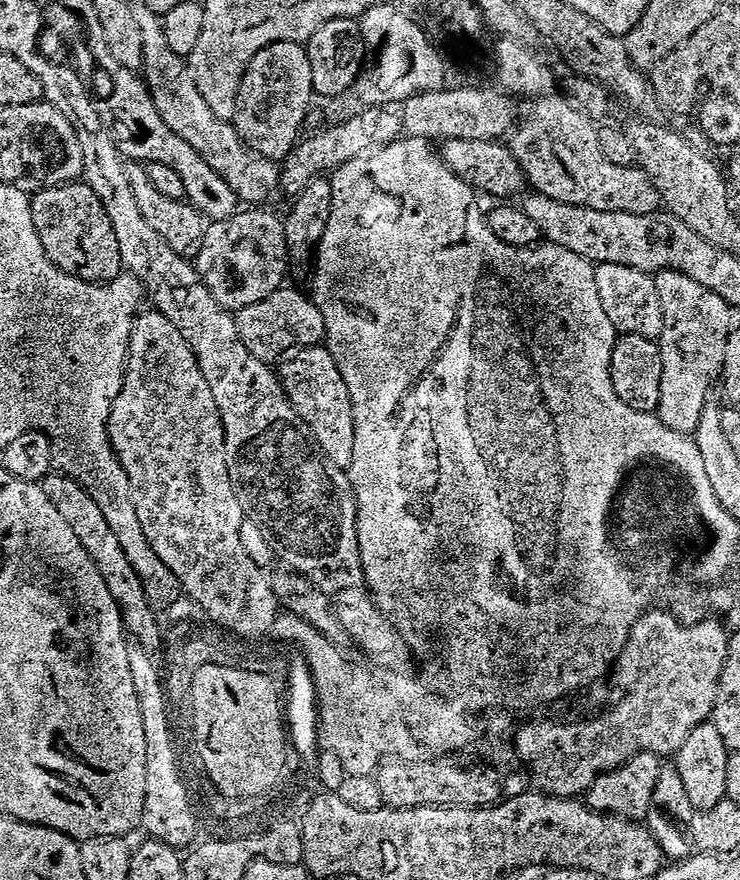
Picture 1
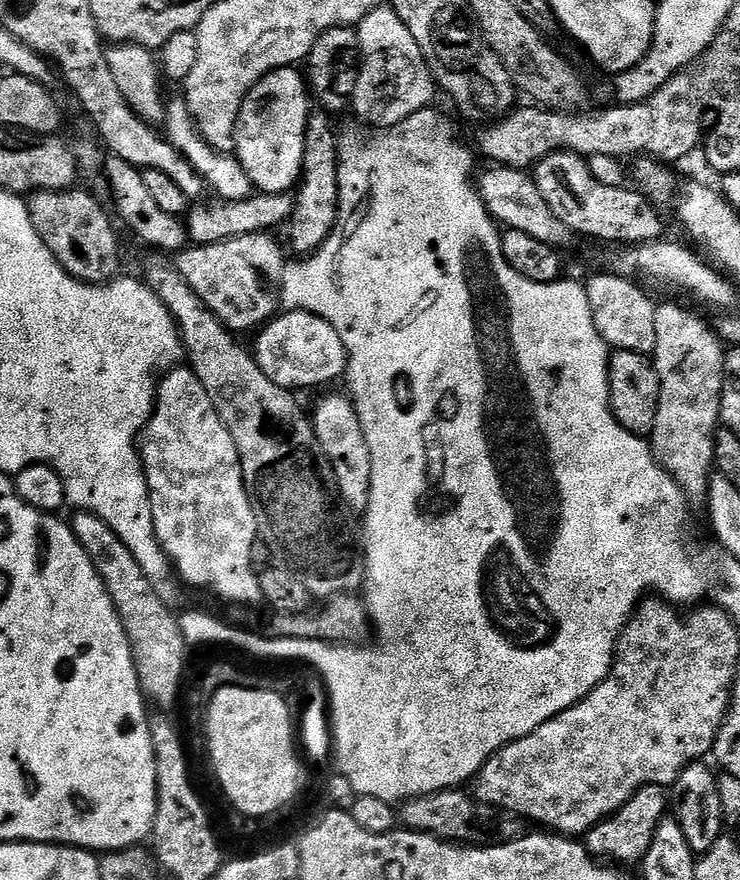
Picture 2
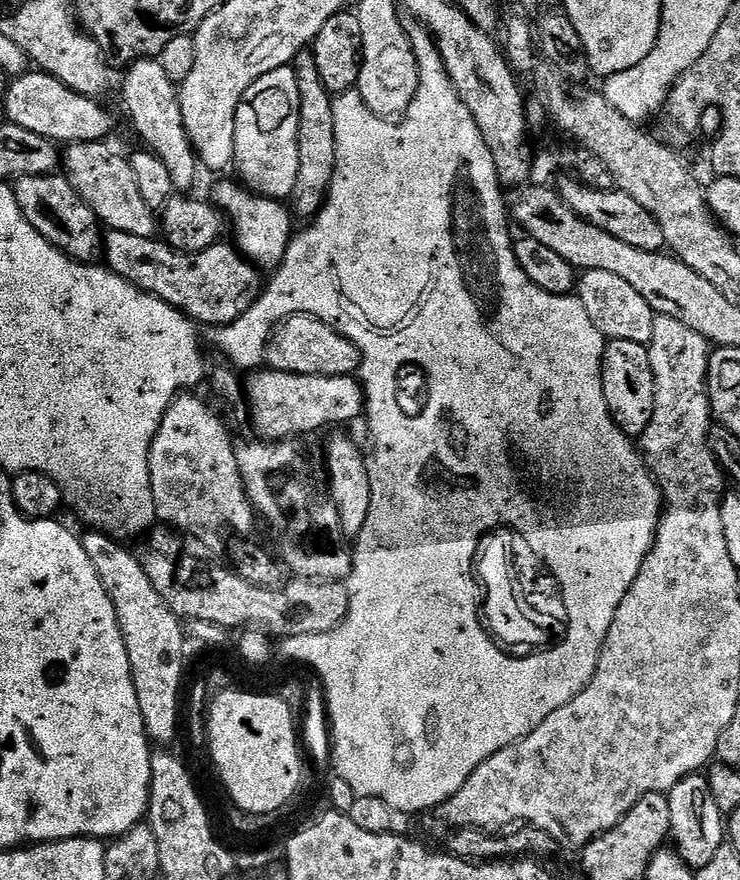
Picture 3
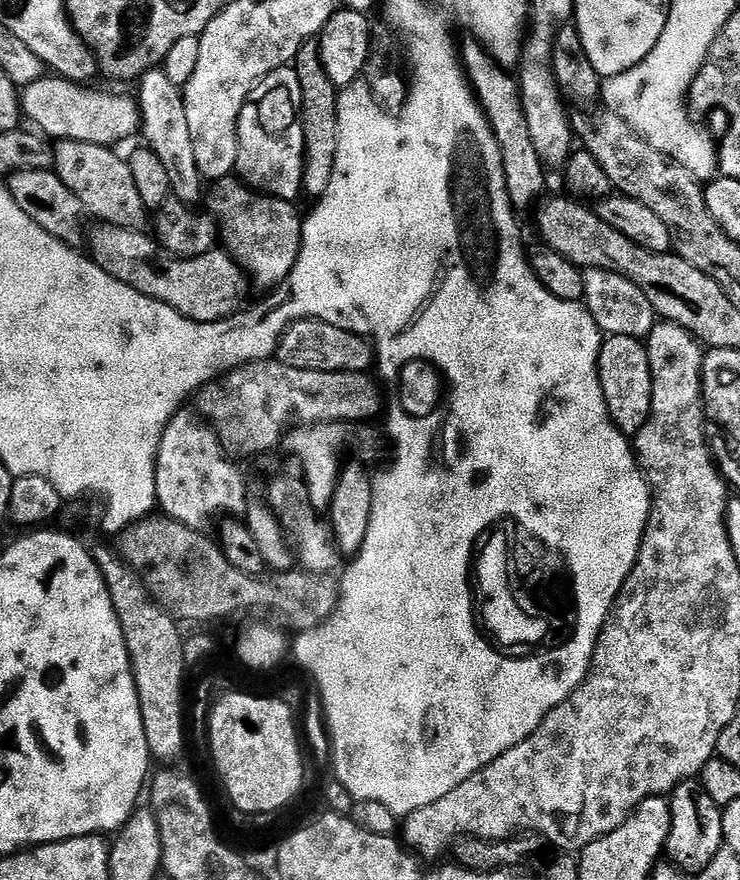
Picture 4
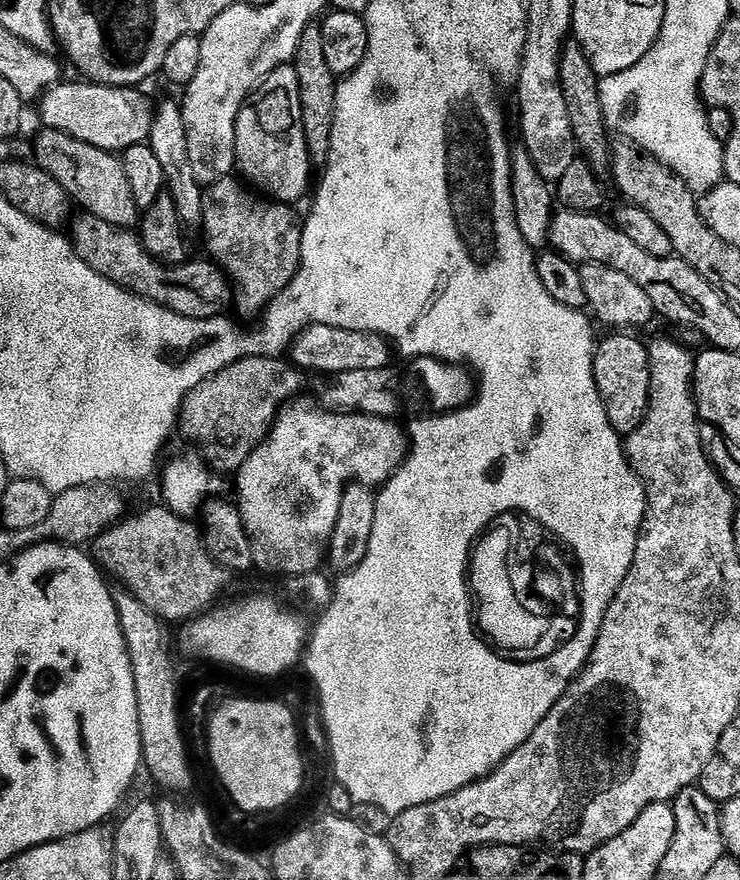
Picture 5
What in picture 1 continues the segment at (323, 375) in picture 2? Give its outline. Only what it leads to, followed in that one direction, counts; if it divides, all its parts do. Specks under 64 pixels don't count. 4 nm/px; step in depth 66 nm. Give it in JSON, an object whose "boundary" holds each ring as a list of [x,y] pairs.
{"boundary":[[[286,286],[258,306],[248,307],[239,315],[240,333],[246,348],[263,364],[277,365],[284,354],[301,342],[314,344],[327,337],[327,324],[319,305]]]}

